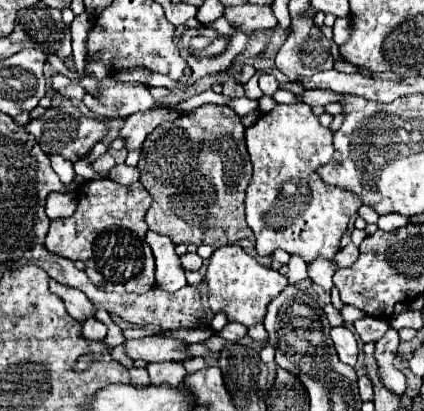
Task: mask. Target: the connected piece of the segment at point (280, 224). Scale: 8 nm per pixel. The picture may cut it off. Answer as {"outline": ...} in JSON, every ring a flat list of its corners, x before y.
{"outline":[[304,103,278,104,270,113,260,115,256,123,246,129,246,147,254,165,254,175,246,189,246,223,256,235,256,251,260,257,270,257,276,249,284,249,286,253,298,255,306,263,312,263,318,257,334,259,340,251,340,240,346,233,346,225,362,201,350,191,322,183,316,175,316,167,332,159,332,135,334,133,328,127,320,125,310,105]]}

